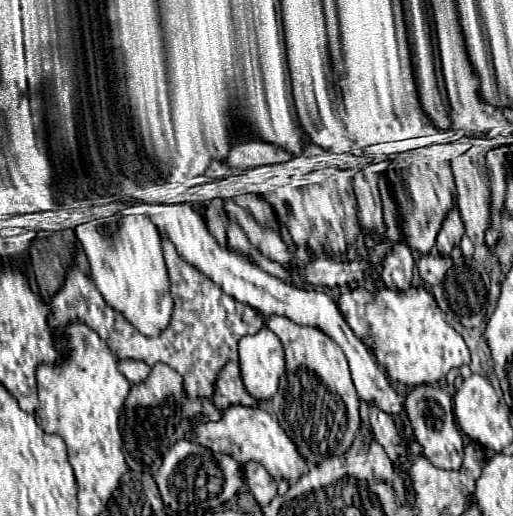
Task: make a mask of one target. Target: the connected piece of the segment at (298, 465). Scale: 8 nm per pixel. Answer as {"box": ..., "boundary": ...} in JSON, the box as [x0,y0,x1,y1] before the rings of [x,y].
{"box":[187,405,305,483],"boundary":[[[231,405],[221,413],[219,421],[199,421],[201,415],[197,415],[195,427],[187,433],[191,439],[191,433],[195,431],[195,443],[201,443],[203,447],[209,447],[217,453],[227,453],[233,459],[237,459],[239,465],[245,465],[247,461],[261,463],[275,479],[287,479],[289,483],[297,481],[303,475],[305,459],[299,455],[293,441],[285,435],[285,431],[279,427],[279,423],[261,407],[245,407],[245,405]]]}

